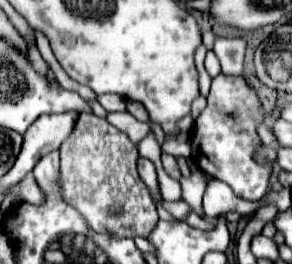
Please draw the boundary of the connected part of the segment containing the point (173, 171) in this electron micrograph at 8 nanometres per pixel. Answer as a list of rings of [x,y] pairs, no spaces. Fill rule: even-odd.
[[[162,155],[162,165],[164,165],[164,169],[166,169],[166,173],[170,173],[170,177],[174,177],[176,181],[180,181],[180,169],[178,169],[178,165],[176,165],[176,159],[172,157],[172,155]]]

